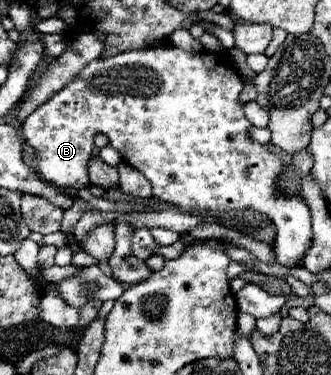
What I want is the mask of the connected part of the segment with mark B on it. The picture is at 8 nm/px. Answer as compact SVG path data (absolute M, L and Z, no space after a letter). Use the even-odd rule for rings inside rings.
M153 46L153 48L129 50L129 52L121 52L117 56L111 56L107 60L93 60L93 62L89 62L69 86L65 86L61 92L57 92L49 102L45 102L43 106L39 106L25 120L25 124L21 126L21 132L23 132L25 142L37 154L37 160L39 160L37 172L41 174L41 178L47 180L47 182L53 182L57 186L67 186L67 188L89 186L87 160L89 160L89 156L93 152L93 136L97 132L103 132L103 134L107 134L107 138L113 144L113 148L117 148L121 152L123 160L129 162L133 168L137 168L151 182L153 196L155 198L159 198L163 202L175 202L175 206L179 206L183 212L229 212L229 210L239 210L239 208L255 208L255 210L267 214L273 220L273 224L277 226L277 230L279 230L279 236L275 238L277 262L281 266L285 266L287 270L293 270L293 268L297 268L303 262L303 256L305 256L307 248L311 246L311 212L309 212L309 206L307 206L305 198L301 198L301 196L281 196L277 192L277 176L281 172L281 156L269 152L265 146L253 142L247 136L247 128L251 124L245 118L243 106L237 100L239 94L241 94L241 90L243 90L243 82L239 78L239 72L233 68L233 62L231 62L231 58L229 58L227 52L225 54L219 54L219 58L217 58L217 54L211 54L211 52L209 54L207 52L203 52L203 54L191 54L191 52L181 50L181 48L175 48L175 46Z

